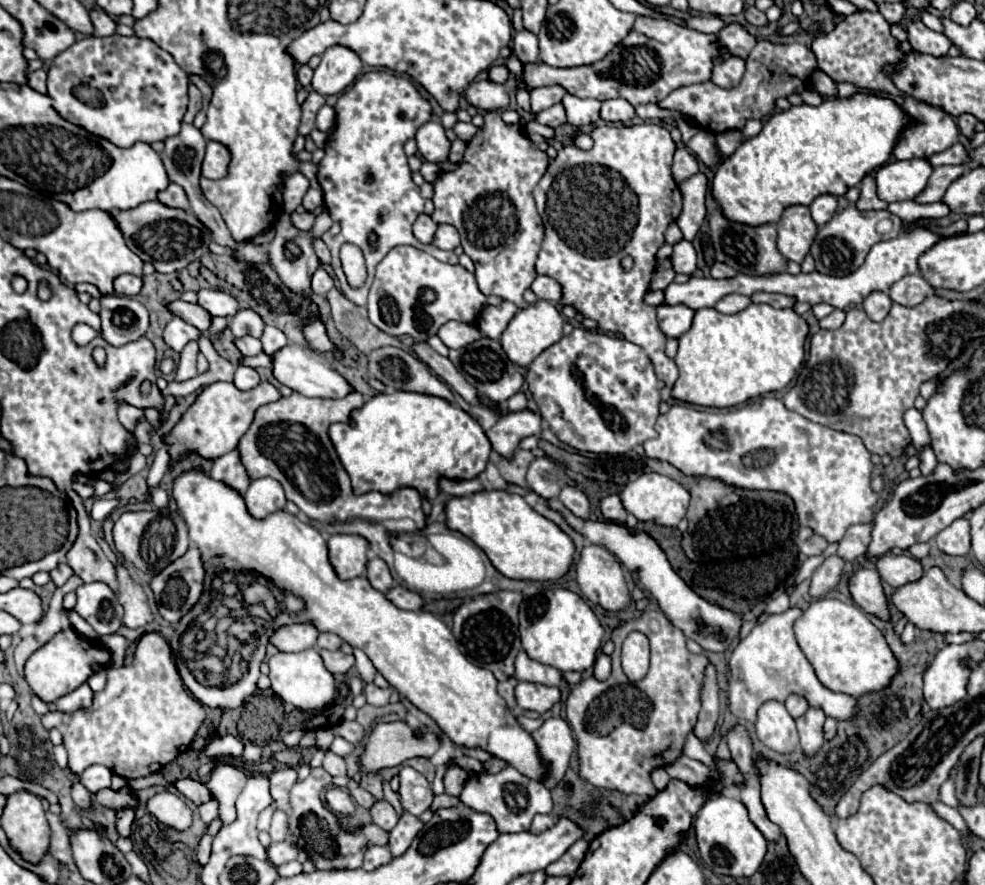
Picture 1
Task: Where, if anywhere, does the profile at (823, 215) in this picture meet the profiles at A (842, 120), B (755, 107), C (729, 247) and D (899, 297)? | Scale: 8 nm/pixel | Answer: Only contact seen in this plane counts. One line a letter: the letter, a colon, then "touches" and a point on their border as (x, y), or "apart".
A: touches (824, 194)
B: apart
C: apart
D: apart

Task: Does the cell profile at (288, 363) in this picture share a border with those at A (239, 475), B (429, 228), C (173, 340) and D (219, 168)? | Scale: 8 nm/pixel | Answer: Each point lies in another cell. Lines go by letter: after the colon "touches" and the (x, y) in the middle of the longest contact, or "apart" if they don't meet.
A: apart
B: apart
C: apart
D: apart

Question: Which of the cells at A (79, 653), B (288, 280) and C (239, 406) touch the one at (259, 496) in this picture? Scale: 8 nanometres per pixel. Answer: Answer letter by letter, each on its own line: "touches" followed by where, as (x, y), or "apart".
A: apart
B: apart
C: apart

